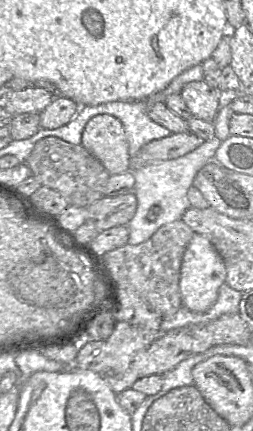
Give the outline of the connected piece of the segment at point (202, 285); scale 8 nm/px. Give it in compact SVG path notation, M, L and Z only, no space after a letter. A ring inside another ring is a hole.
M194 233L186 246L180 270L179 289L182 305L196 312L207 311L216 302L219 288L225 281L226 268L219 253L208 238Z

